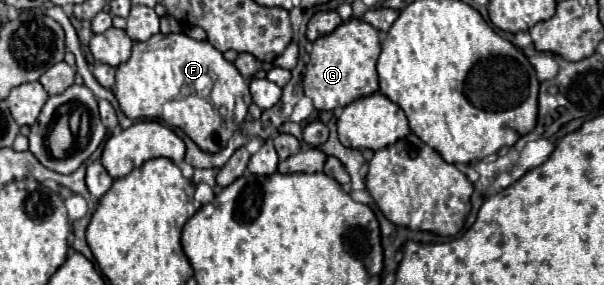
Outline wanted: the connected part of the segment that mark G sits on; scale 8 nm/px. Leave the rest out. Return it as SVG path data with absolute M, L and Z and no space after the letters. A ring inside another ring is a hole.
M357 18L343 22L341 28L335 28L329 36L319 36L313 42L311 60L303 76L305 96L313 100L313 106L317 110L335 110L345 108L347 104L351 104L361 96L375 94L379 90L375 70L379 52L381 52L379 32L371 24Z

